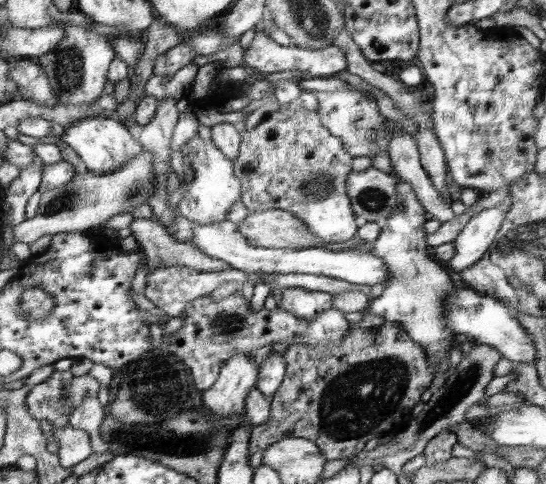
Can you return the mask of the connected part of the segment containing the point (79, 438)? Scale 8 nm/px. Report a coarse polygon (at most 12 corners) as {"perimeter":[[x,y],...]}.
{"perimeter":[[70,424],[53,427],[63,468],[95,453],[89,435]]}

